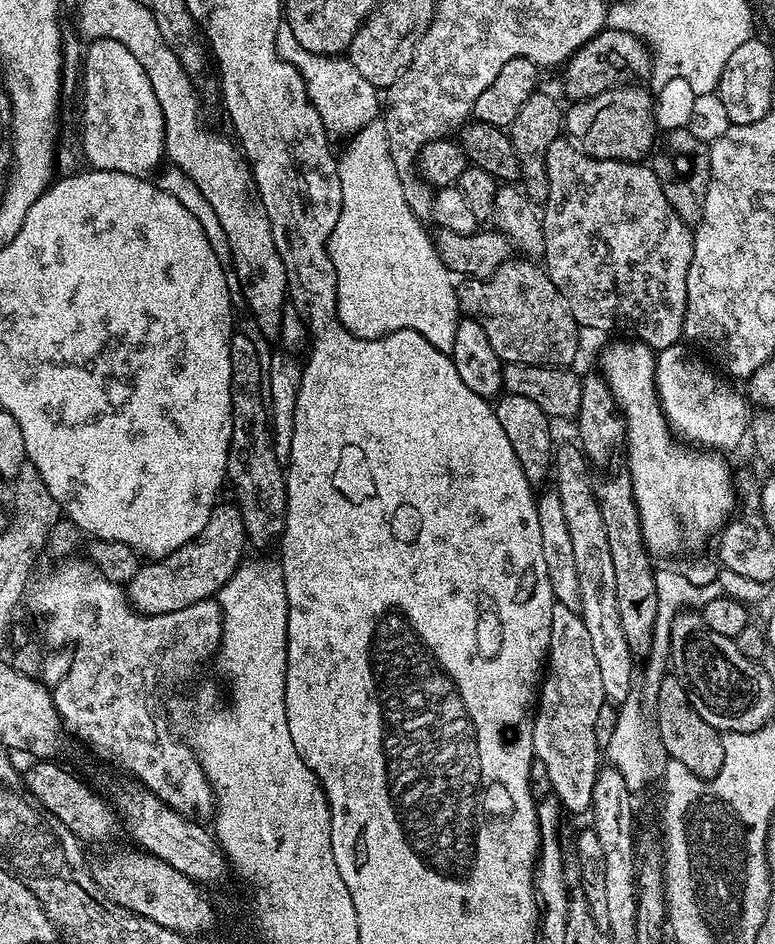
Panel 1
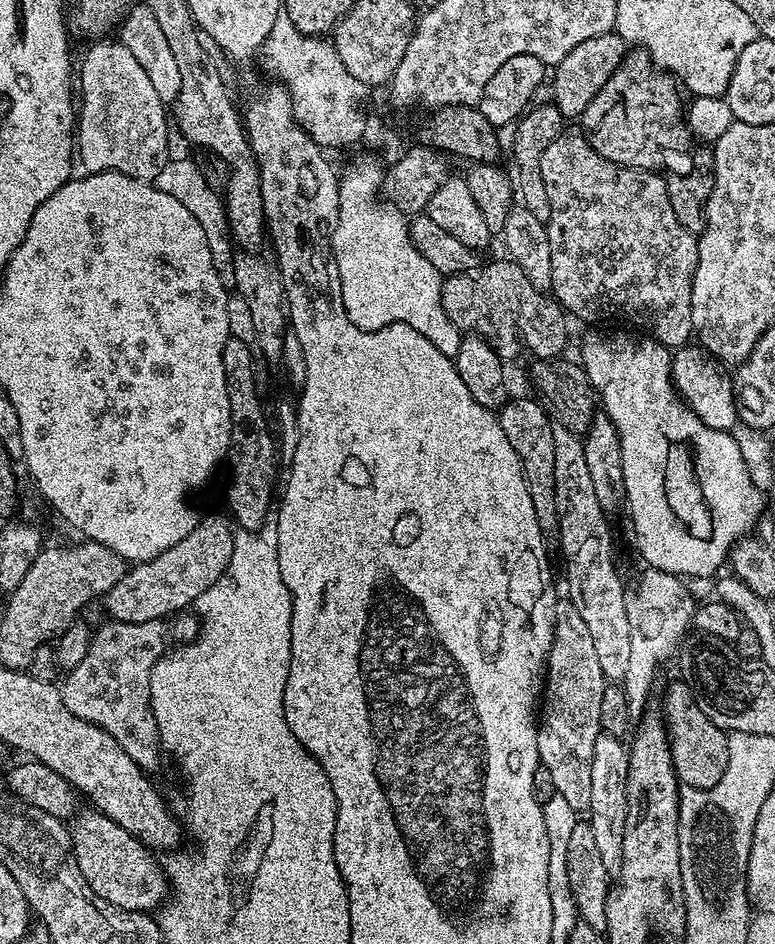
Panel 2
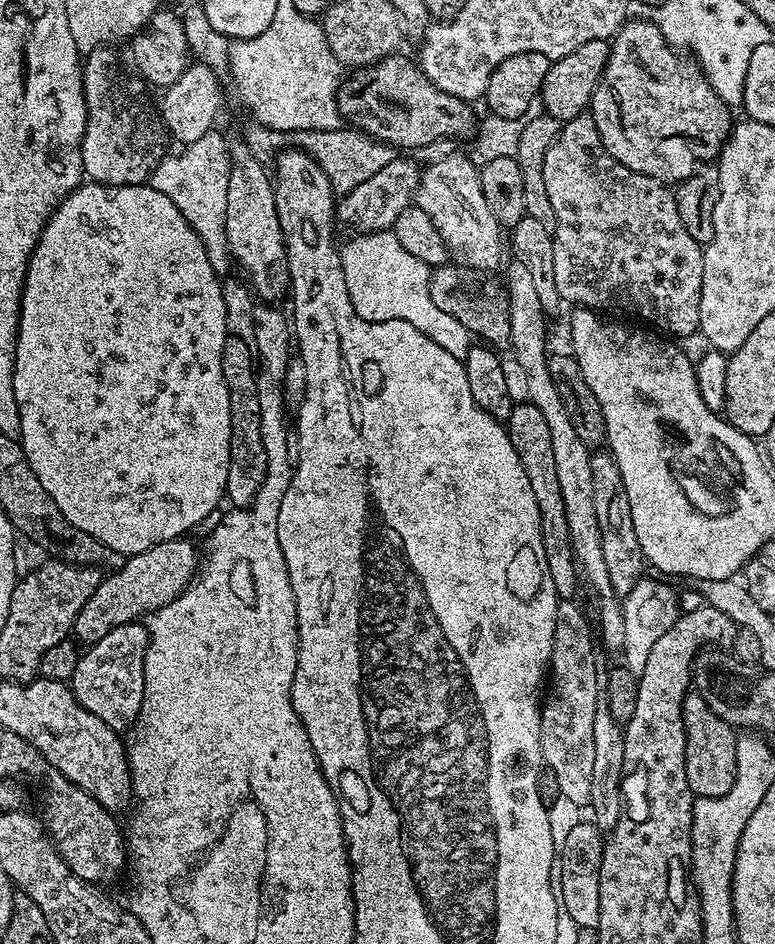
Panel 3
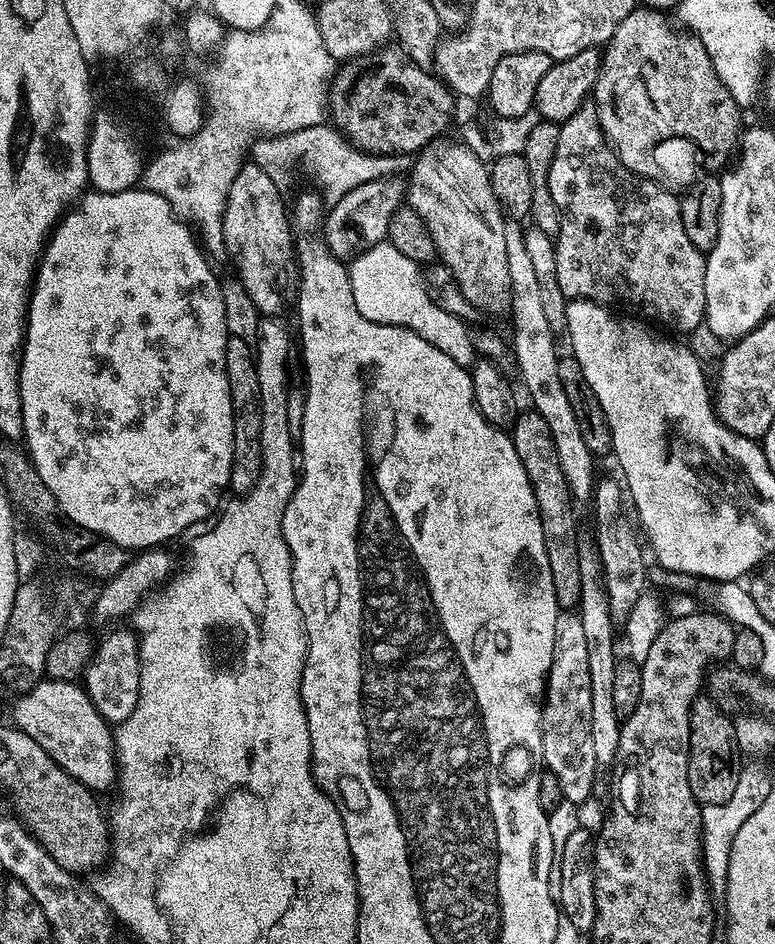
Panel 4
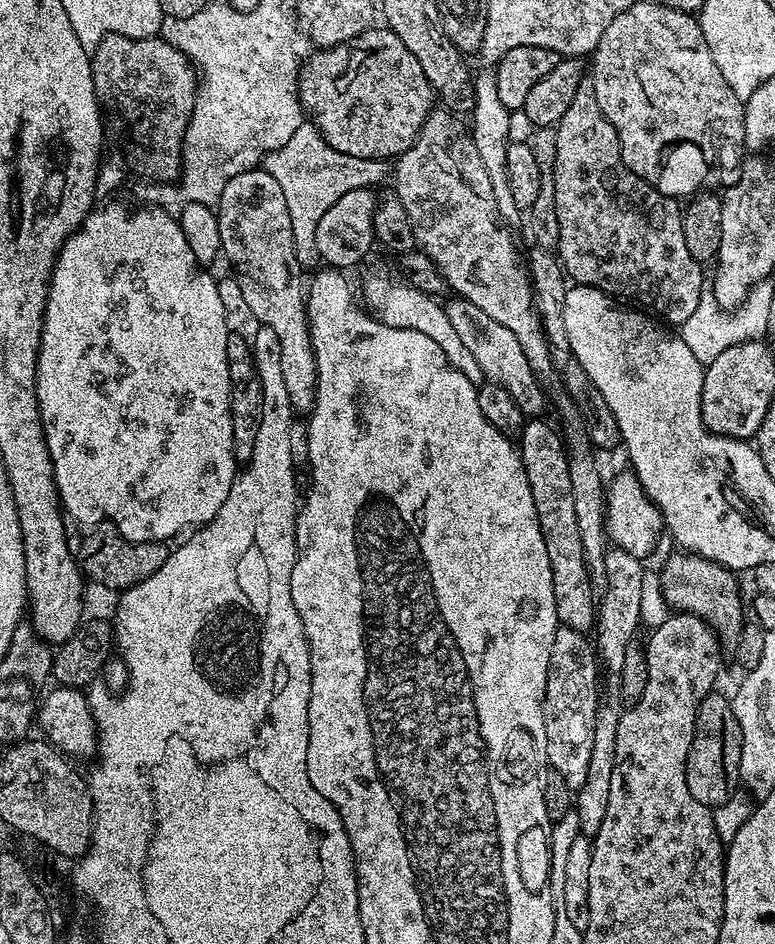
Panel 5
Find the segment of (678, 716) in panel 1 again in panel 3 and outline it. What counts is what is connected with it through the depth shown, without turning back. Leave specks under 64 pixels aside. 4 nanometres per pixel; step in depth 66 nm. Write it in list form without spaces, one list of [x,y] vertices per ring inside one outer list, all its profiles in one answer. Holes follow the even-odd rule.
[[[692,690],[684,699],[682,722],[686,736],[686,782],[693,797],[718,798],[734,786],[736,777],[736,742],[738,732],[733,725],[726,723],[706,702],[700,693]]]

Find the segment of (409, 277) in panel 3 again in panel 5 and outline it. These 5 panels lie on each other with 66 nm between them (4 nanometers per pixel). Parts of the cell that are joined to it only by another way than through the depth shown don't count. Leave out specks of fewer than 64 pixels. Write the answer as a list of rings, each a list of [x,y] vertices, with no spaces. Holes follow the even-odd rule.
[[[388,272],[374,273],[364,284],[363,303],[371,309],[376,319],[381,320],[386,326],[418,330],[418,334],[426,334],[426,338],[438,342],[438,346],[442,346],[442,354],[446,354],[448,363],[462,374],[466,374],[466,378],[470,378],[472,384],[479,385],[485,379],[484,374],[474,360],[474,355],[470,354],[468,347],[465,347],[454,326],[450,324],[445,305],[439,299],[427,296],[412,284],[400,280],[395,280]]]

